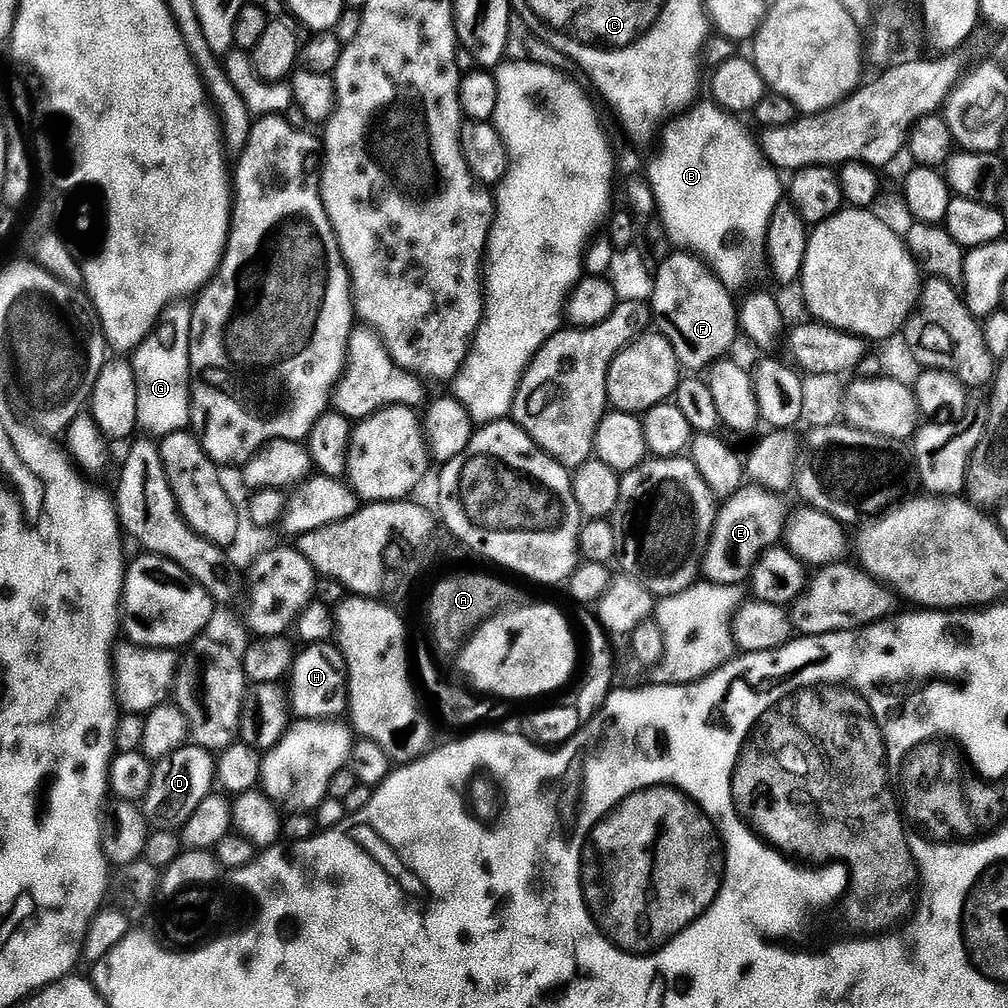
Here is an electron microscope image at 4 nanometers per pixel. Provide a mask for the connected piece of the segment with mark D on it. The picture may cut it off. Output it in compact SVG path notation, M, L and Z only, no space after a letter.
M185 743L184 747L155 761L150 786L139 805L140 813L149 829L179 833L184 824L190 822L190 814L194 814L194 810L202 804L205 797L213 793L216 783L216 760L213 753L194 743Z

